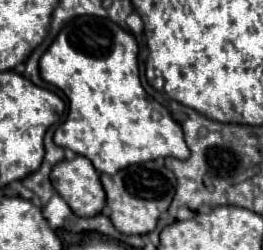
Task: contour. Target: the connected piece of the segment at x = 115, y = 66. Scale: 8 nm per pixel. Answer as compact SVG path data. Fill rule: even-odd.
M77 17L69 21L51 47L43 53L39 61L39 71L43 81L59 87L69 99L69 113L63 125L57 127L53 139L59 147L67 147L77 155L87 157L99 173L113 175L115 171L153 161L157 157L177 157L187 159L189 147L183 139L181 125L171 117L171 113L145 93L139 81L137 67L137 41L129 31L123 31L117 23L103 17Z

